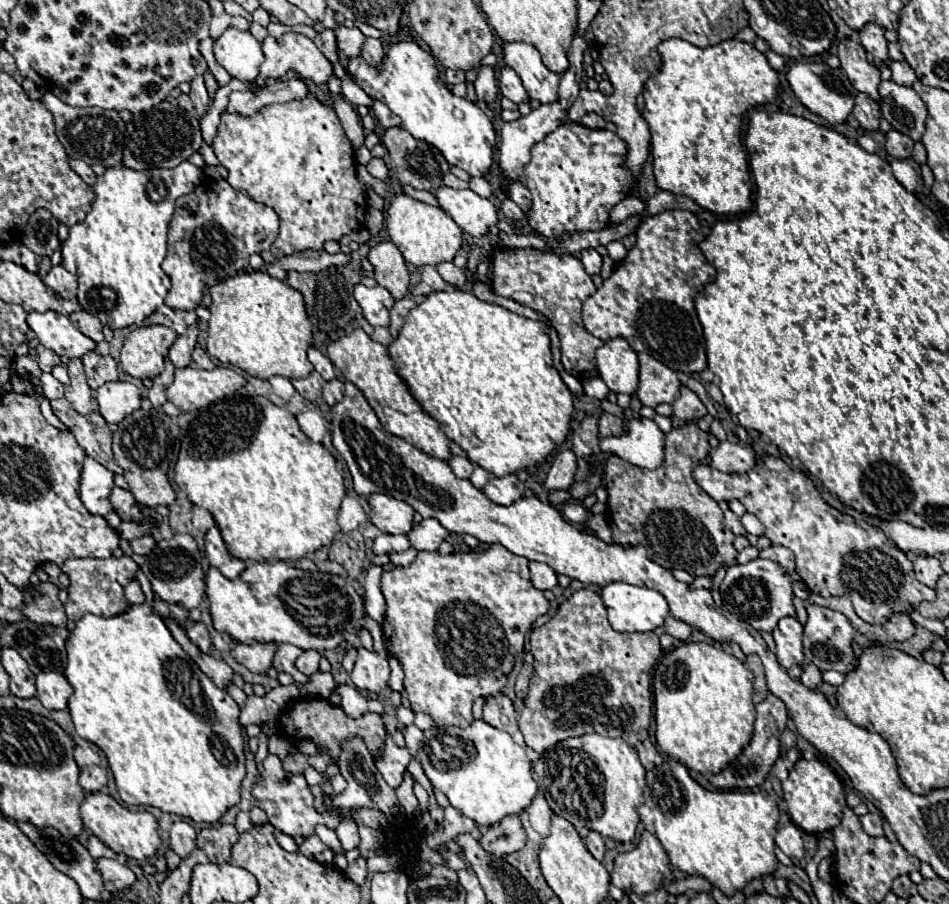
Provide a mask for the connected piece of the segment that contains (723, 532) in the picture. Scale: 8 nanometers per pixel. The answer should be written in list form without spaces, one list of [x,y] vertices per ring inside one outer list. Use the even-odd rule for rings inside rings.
[[[687,423],[677,429],[671,429],[665,437],[665,461],[657,469],[641,469],[625,459],[611,455],[605,467],[605,489],[609,493],[609,513],[613,519],[613,541],[621,547],[643,545],[647,549],[647,557],[659,563],[665,569],[683,569],[693,577],[709,575],[713,577],[719,567],[737,563],[737,549],[733,545],[735,535],[723,523],[723,511],[717,501],[711,499],[693,479],[693,469],[707,459],[709,441],[707,433],[703,433],[695,423]]]

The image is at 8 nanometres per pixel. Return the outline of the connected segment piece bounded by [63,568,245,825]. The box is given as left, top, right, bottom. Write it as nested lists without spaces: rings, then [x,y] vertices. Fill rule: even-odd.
[[[141,568],[138,569],[136,577],[141,584],[146,584],[146,599],[141,605],[129,605],[127,611],[113,615],[113,617],[97,617],[97,615],[83,615],[79,617],[73,627],[69,629],[69,637],[67,637],[67,667],[65,667],[65,679],[71,683],[73,687],[73,695],[69,699],[69,713],[75,725],[75,731],[81,739],[87,739],[91,743],[95,743],[107,757],[107,763],[113,771],[115,783],[117,783],[117,791],[119,797],[127,803],[127,805],[153,805],[159,807],[161,811],[167,813],[175,813],[181,817],[189,817],[195,823],[217,823],[221,819],[221,815],[231,807],[237,805],[241,799],[241,781],[245,779],[245,753],[243,753],[243,737],[241,737],[241,725],[239,725],[239,707],[237,703],[227,695],[227,691],[217,689],[209,677],[197,667],[197,663],[181,649],[181,645],[173,639],[171,631],[167,629],[167,625],[163,623],[163,619],[157,615],[157,611],[153,609],[154,593],[151,589],[149,579],[145,577]]]

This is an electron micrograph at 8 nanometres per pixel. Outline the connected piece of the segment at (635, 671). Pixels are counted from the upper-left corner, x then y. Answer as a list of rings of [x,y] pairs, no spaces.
[[[593,589],[575,591],[545,625],[537,627],[531,637],[531,653],[535,657],[535,673],[529,681],[529,693],[525,697],[525,709],[519,715],[519,729],[525,743],[543,753],[555,743],[567,737],[579,737],[585,733],[599,733],[605,737],[619,737],[629,745],[647,739],[651,725],[651,667],[661,655],[659,637],[653,631],[647,633],[619,633],[609,625],[607,609],[601,595]]]

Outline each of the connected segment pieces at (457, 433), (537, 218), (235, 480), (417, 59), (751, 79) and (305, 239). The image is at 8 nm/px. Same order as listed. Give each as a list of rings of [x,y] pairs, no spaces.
[[[435,291],[409,311],[397,339],[389,345],[397,373],[421,407],[441,423],[445,435],[485,471],[505,477],[543,461],[569,433],[573,395],[553,367],[549,337],[539,321],[477,299],[473,293]]]
[[[563,123],[549,137],[533,145],[531,155],[531,163],[523,169],[521,183],[533,195],[533,205],[527,215],[529,225],[545,239],[607,227],[611,209],[633,189],[633,171],[623,165],[627,143],[613,131]]]
[[[233,395],[197,411],[183,433],[173,481],[187,493],[193,505],[213,515],[229,553],[243,561],[265,561],[271,557],[283,561],[303,559],[331,545],[339,531],[337,511],[345,497],[345,485],[335,467],[335,457],[299,429],[295,415],[265,397]]]
[[[401,41],[389,45],[383,59],[383,67],[369,67],[363,57],[355,57],[349,63],[349,71],[355,75],[355,83],[371,97],[385,103],[393,113],[403,119],[403,127],[415,137],[435,145],[449,165],[457,165],[471,177],[483,177],[493,163],[493,149],[497,135],[491,119],[485,111],[463,99],[455,97],[441,81],[435,61],[415,41]]]
[[[667,39],[659,45],[659,53],[663,55],[663,65],[659,69],[659,85],[657,79],[651,77],[647,79],[647,89],[643,91],[643,117],[647,119],[651,129],[651,153],[657,187],[675,195],[687,195],[695,199],[703,209],[713,213],[737,217],[751,211],[753,183],[741,141],[741,125],[751,107],[769,103],[777,97],[777,71],[767,63],[765,55],[753,47],[753,43],[745,43],[739,39],[727,39],[707,49],[699,49],[683,39]]]
[[[309,93],[299,101],[261,107],[251,117],[239,113],[223,113],[213,141],[213,151],[221,165],[229,171],[227,181],[231,187],[243,191],[259,203],[271,205],[279,215],[281,233],[271,247],[271,251],[279,257],[293,255],[303,249],[323,249],[325,241],[339,241],[343,235],[365,225],[367,191],[357,181],[353,147],[335,111],[329,105],[321,103],[315,93]]]

